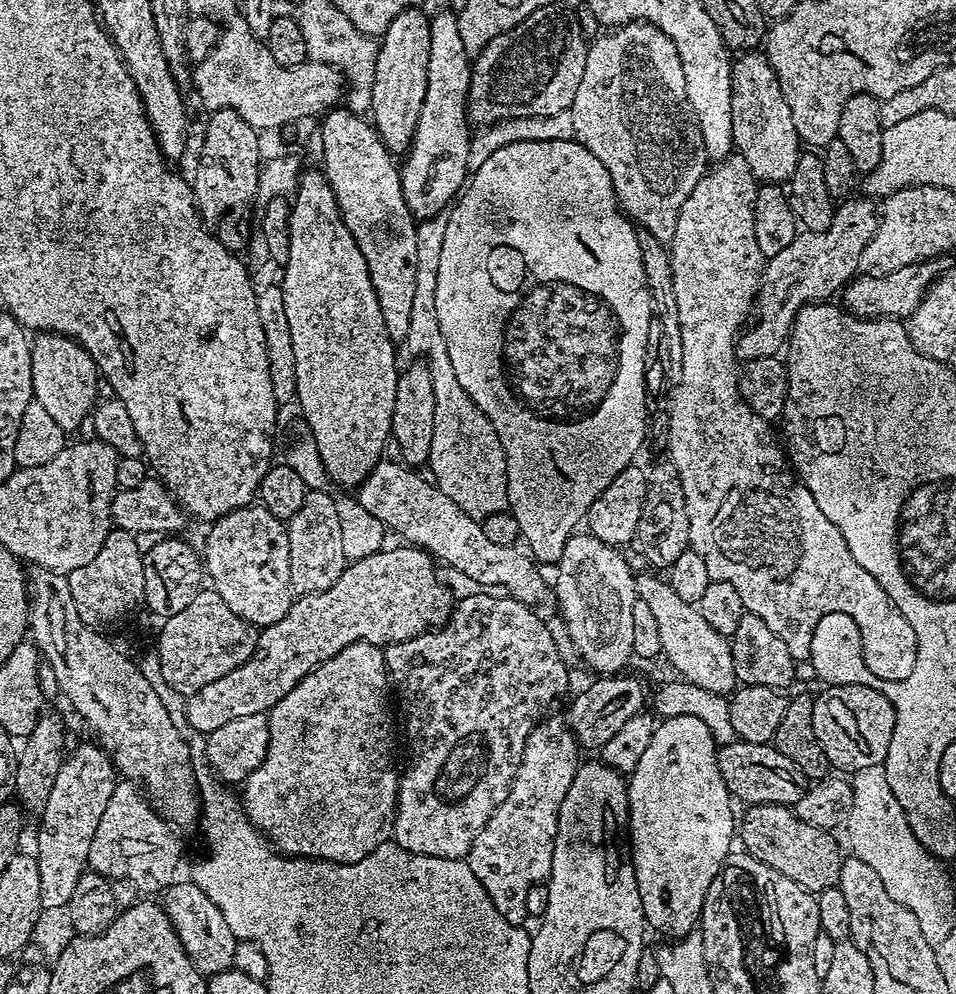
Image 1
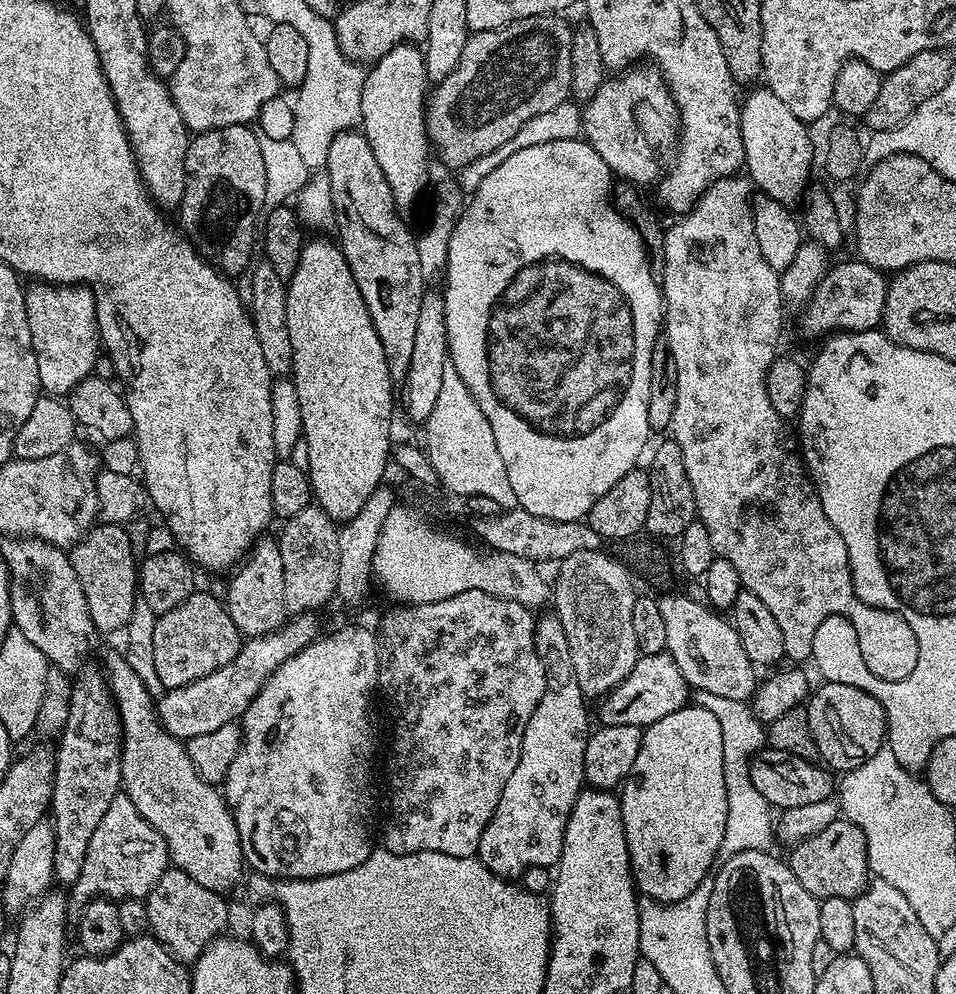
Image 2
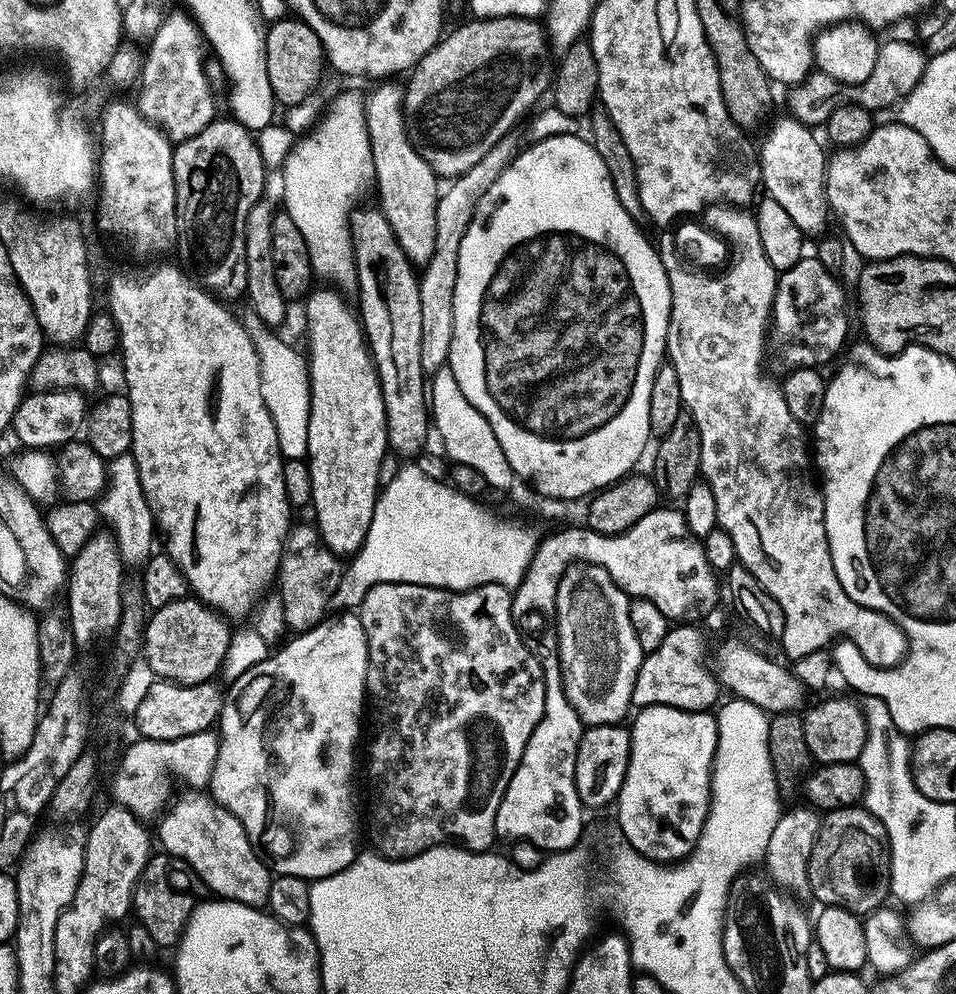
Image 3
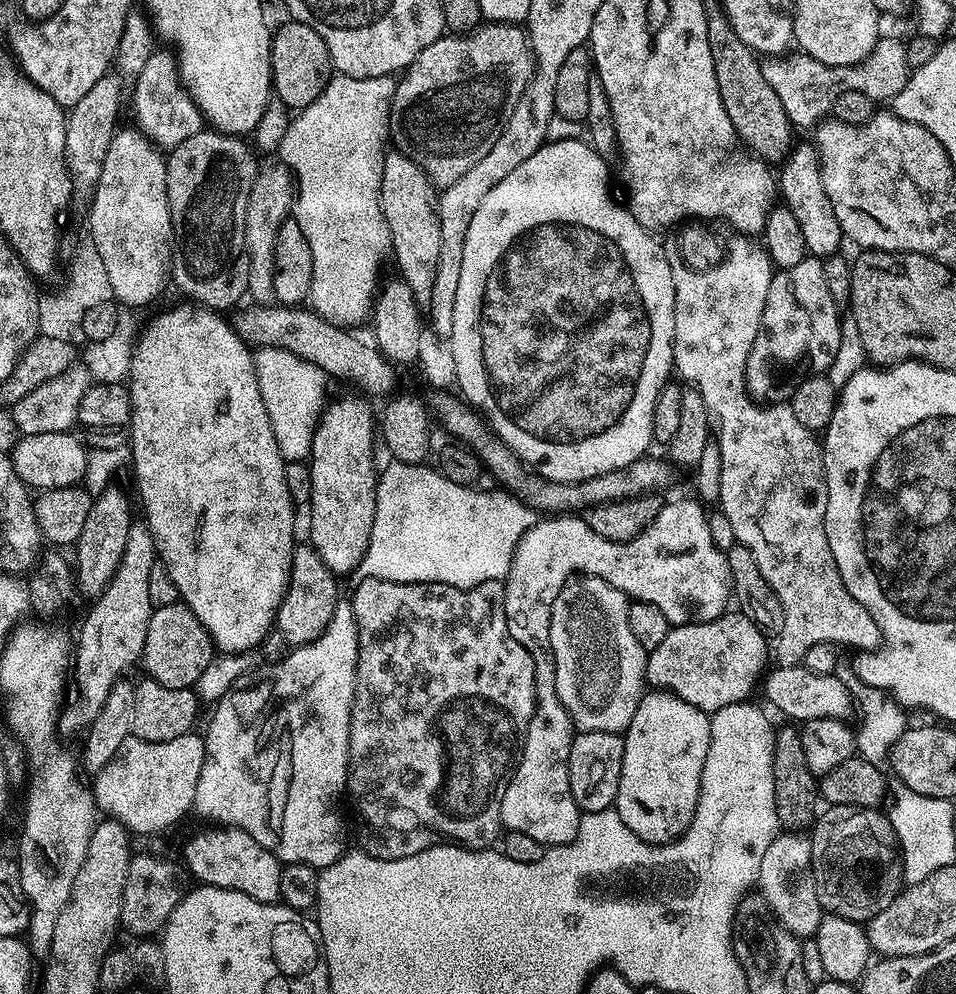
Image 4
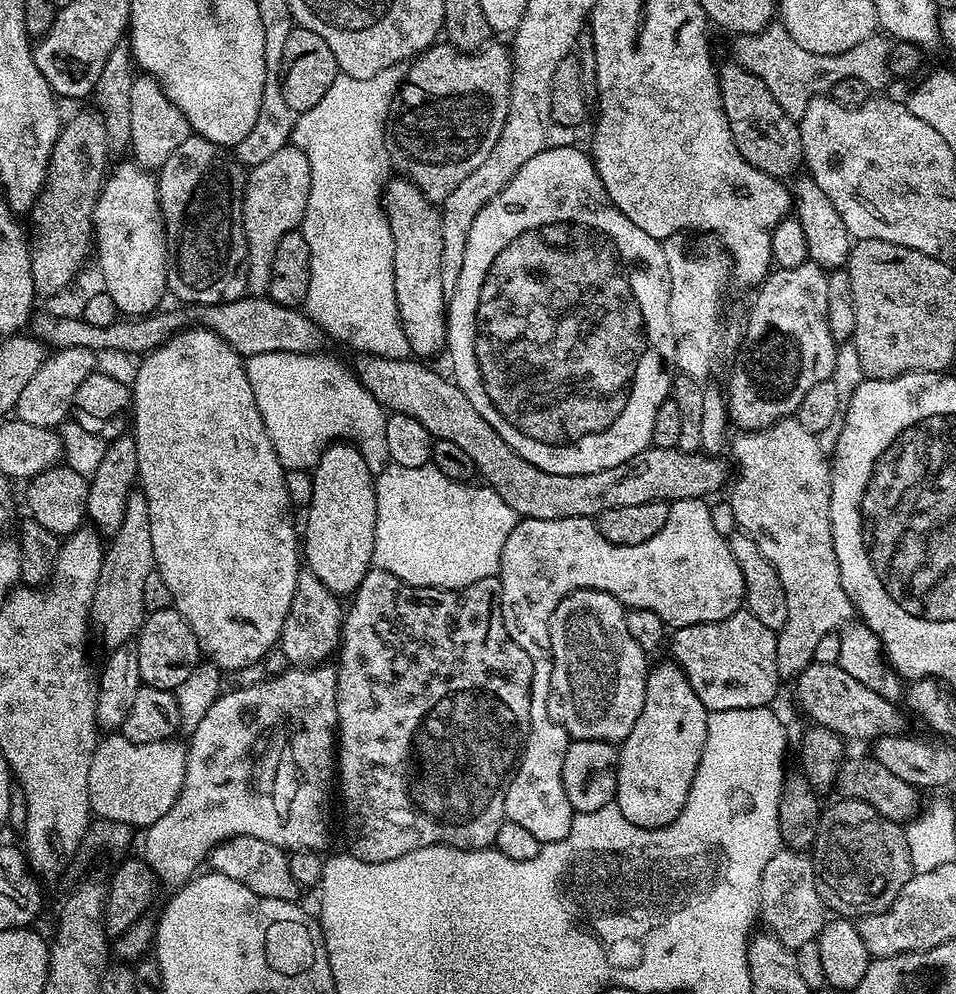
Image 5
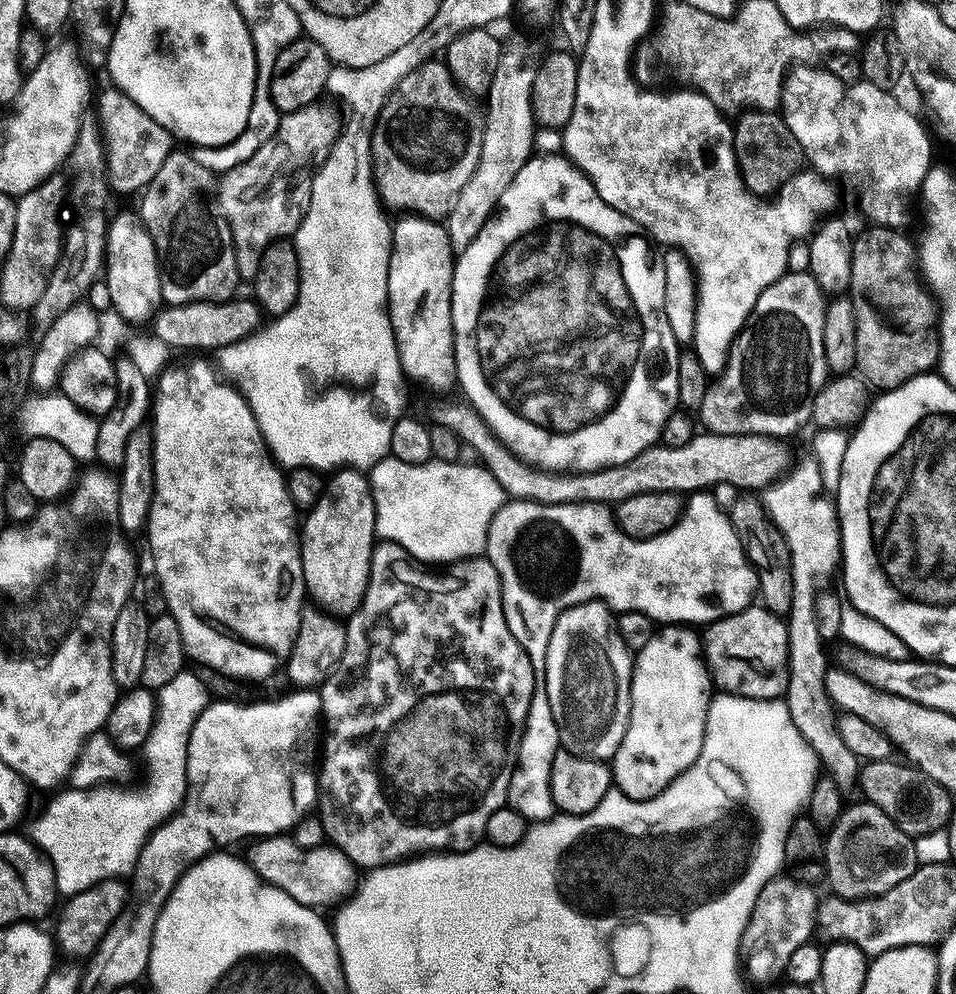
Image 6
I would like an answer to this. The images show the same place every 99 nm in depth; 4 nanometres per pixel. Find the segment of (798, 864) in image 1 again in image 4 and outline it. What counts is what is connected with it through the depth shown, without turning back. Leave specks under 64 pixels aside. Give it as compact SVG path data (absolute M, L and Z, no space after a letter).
M837 804L825 807L811 825L810 839L812 873L825 913L867 922L900 895L905 883L904 861L896 832L883 811Z

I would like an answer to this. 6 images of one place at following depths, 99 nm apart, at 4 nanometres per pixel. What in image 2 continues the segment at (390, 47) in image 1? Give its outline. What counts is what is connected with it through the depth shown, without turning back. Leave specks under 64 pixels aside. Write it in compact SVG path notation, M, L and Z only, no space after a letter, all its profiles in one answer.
M409 42L394 46L380 60L375 61L367 69L362 86L362 131L370 142L370 150L374 150L374 158L378 158L378 166L382 166L382 174L386 174L386 182L390 182L394 202L401 210L414 207L423 198L424 187L428 184L430 145L428 134L424 131L424 80L426 81L424 53L415 43Z

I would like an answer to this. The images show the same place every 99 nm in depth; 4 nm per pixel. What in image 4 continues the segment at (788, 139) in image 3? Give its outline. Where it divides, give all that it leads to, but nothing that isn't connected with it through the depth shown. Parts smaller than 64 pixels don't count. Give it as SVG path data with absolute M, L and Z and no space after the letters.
M797 143L788 152L782 167L784 169L778 172L778 192L783 207L788 208L794 218L798 218L798 226L802 229L802 238L806 238L809 253L821 258L837 255L841 251L840 243L845 243L846 237L834 214L834 206L830 206L830 198L826 198L826 186L822 186L820 153L811 143Z

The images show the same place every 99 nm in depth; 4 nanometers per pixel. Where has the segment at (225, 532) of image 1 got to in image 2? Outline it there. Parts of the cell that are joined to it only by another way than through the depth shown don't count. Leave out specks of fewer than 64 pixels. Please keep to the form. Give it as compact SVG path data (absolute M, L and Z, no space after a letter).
M261 538L252 545L242 563L231 573L226 607L234 626L248 638L265 636L284 627L289 615L286 606L286 581L282 575L282 554L275 539Z

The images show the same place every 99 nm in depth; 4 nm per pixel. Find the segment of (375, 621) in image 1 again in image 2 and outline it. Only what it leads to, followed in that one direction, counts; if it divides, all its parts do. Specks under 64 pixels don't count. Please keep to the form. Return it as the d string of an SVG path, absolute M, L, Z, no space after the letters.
M312 614L293 615L284 627L265 636L245 639L235 664L222 666L222 670L214 670L214 674L198 678L198 682L167 689L156 704L160 725L172 736L186 742L190 738L198 738L198 734L210 734L210 730L218 730L218 726L239 721L278 666L282 666L295 652L300 652L321 635L322 629L316 619Z

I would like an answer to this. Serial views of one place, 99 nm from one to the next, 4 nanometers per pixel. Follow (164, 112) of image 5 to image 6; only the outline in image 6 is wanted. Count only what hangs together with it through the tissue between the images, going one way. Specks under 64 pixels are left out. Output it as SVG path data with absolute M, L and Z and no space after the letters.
M111 90L100 96L98 107L99 122L106 137L107 171L110 184L118 193L139 193L158 174L162 162L166 162L168 153L173 151L174 140L167 129L163 128L125 92Z

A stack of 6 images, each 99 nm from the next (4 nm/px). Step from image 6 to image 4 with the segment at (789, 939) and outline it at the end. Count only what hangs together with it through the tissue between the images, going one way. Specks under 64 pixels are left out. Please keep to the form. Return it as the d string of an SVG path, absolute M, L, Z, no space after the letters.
M784 830L774 838L774 842L770 842L762 857L758 892L766 898L780 924L798 937L815 937L820 919L826 913L818 902L818 890L812 873L812 842L807 835L796 830Z

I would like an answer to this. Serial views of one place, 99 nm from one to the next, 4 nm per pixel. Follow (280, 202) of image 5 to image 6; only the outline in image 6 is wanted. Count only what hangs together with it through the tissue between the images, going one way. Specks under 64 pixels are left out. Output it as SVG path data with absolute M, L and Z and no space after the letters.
M319 103L283 113L278 130L254 154L218 180L218 212L232 231L241 281L255 281L262 254L275 240L291 237L304 220L312 197L316 169L323 164L340 124Z

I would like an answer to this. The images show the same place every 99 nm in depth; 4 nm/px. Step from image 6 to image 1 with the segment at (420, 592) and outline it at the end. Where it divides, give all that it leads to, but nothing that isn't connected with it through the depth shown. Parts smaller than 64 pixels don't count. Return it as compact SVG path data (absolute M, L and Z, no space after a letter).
M485 590L482 594L456 600L451 616L442 627L423 632L422 635L409 640L394 642L384 648L388 678L394 689L395 699L396 696L400 699L400 712L404 715L404 732L408 735L409 752L408 765L405 766L404 772L402 768L402 775L396 785L396 816L392 819L391 839L411 856L464 860L470 846L474 846L474 838L478 838L478 830L482 830L482 826L490 822L490 814L494 814L494 810L498 810L498 806L506 802L506 794L514 782L530 734L536 729L536 725L545 719L549 711L547 708L568 688L569 665L562 662L560 644L544 624L547 623L541 617L513 596L493 594Z

